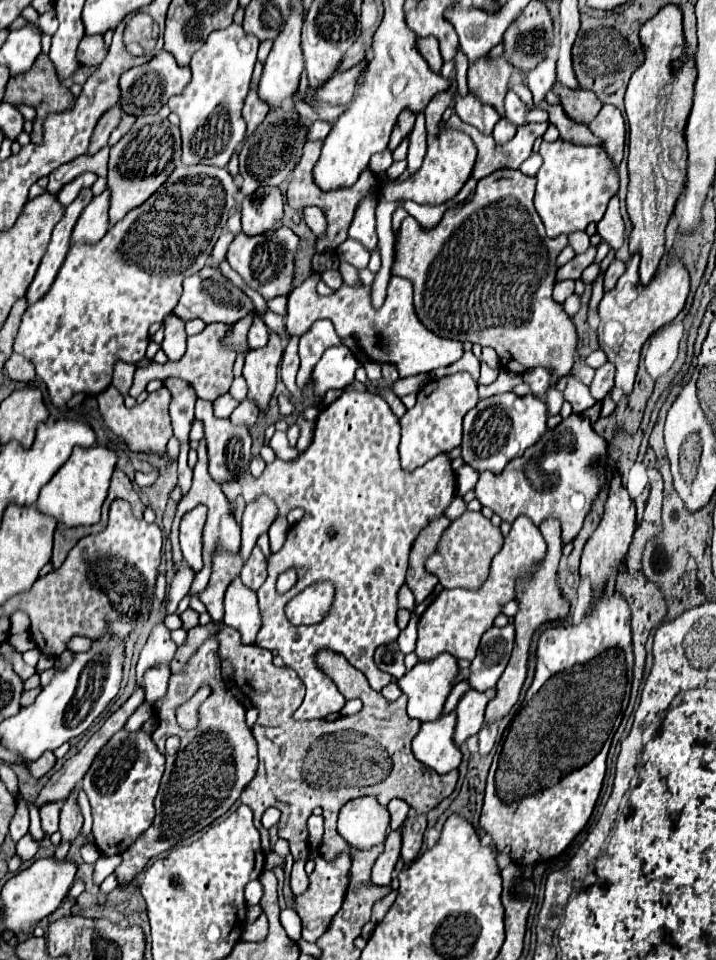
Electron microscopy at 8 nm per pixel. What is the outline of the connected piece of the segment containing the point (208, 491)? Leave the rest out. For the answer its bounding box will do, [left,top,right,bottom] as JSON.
[170,439,240,593]

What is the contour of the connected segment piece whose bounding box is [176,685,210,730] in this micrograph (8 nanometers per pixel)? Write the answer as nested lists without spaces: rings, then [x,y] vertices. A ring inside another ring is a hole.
[[[204,685],[204,687],[200,687],[200,691],[192,699],[188,699],[184,705],[180,705],[176,717],[178,717],[178,723],[182,729],[196,729],[199,721],[198,707],[204,703],[204,699],[208,695],[210,695],[210,687]]]

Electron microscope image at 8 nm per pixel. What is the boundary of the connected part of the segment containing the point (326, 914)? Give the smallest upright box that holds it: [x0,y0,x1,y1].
[296,855,350,943]

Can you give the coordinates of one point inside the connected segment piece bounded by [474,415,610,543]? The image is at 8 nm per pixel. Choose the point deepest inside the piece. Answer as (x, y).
(559, 476)

